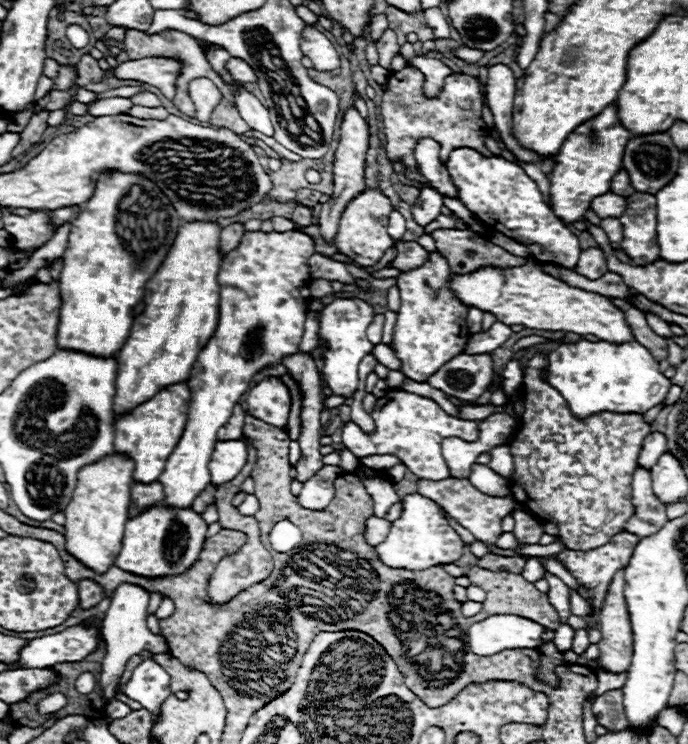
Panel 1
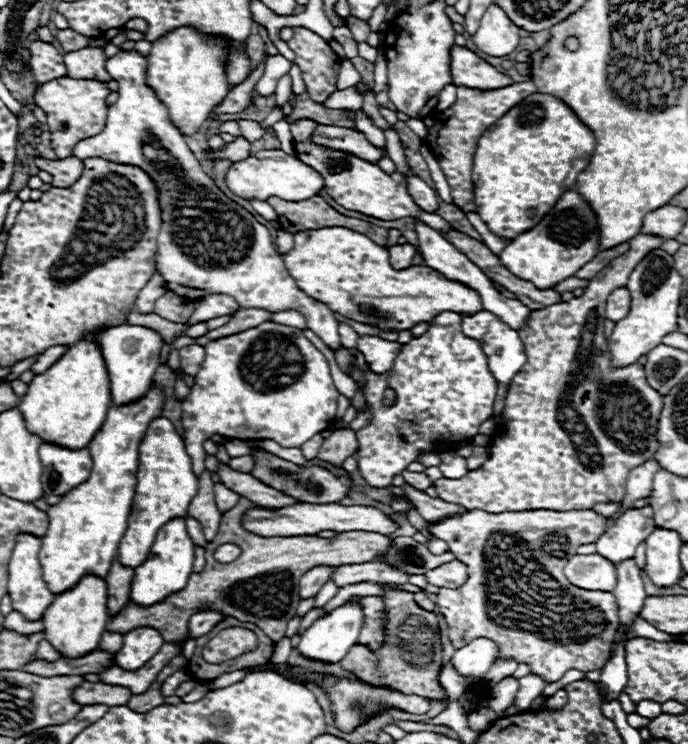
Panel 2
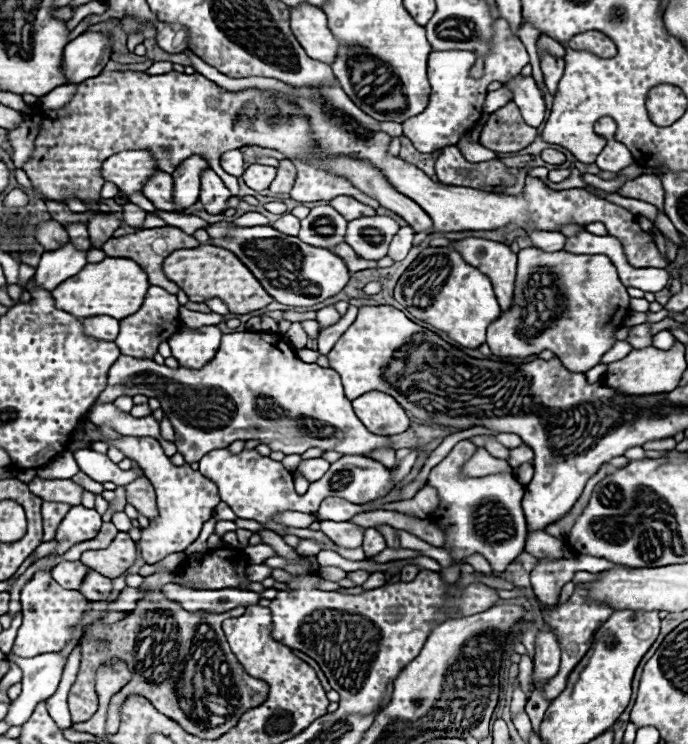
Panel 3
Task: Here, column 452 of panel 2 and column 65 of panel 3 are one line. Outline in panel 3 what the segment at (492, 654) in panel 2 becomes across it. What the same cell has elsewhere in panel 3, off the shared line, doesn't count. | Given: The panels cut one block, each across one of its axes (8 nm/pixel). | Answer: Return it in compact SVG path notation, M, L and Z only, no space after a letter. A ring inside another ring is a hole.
M60 652L40 654L34 658L18 658L10 654L10 660L22 668L24 676L22 694L12 700L10 710L6 714L6 722L12 726L22 726L34 712L34 706L56 692L68 656L62 656Z

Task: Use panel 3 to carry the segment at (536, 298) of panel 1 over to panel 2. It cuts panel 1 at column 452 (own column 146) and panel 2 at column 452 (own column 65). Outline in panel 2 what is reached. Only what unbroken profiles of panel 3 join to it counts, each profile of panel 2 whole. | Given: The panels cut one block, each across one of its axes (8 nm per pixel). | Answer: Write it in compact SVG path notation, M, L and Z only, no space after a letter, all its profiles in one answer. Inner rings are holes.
M318 228L296 232L294 248L284 254L284 262L288 274L296 280L296 286L304 294L324 302L330 310L342 316L348 316L362 324L378 326L380 330L410 330L420 322L430 322L440 312L458 312L460 316L466 316L482 310L480 296L474 294L472 288L462 286L460 282L446 280L430 266L410 266L408 270L394 270L384 246L378 246L364 234L358 234L350 228Z

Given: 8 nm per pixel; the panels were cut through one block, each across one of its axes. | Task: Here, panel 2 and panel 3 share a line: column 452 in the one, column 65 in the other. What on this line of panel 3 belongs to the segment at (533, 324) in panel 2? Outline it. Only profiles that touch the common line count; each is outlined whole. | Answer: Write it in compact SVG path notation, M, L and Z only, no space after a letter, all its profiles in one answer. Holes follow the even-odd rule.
M34 478L30 482L30 492L46 502L62 502L70 506L82 504L84 488L72 480L42 480Z

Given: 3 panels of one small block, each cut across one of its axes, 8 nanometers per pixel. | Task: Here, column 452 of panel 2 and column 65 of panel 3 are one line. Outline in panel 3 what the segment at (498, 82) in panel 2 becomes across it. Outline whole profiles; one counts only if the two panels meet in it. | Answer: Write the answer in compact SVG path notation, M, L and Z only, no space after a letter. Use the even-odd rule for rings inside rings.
M84 32L66 44L62 74L66 84L78 84L98 76L110 60L110 42L100 32Z

